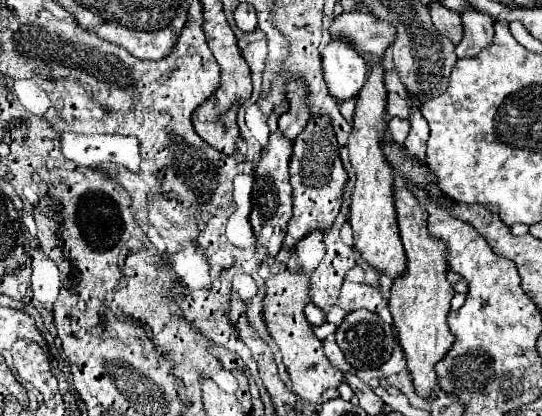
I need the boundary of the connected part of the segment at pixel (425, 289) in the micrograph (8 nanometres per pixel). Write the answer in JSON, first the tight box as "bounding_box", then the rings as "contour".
{"bounding_box":[387,186,455,400],"contour":[[[393,186],[393,200],[397,210],[397,226],[401,232],[403,248],[407,252],[407,270],[393,282],[387,306],[393,314],[393,326],[397,332],[397,340],[405,352],[415,392],[421,398],[431,400],[433,390],[437,388],[435,364],[451,350],[455,342],[455,336],[447,326],[447,314],[455,292],[453,286],[447,282],[445,246],[431,238],[427,230],[425,208],[405,186]]]}

